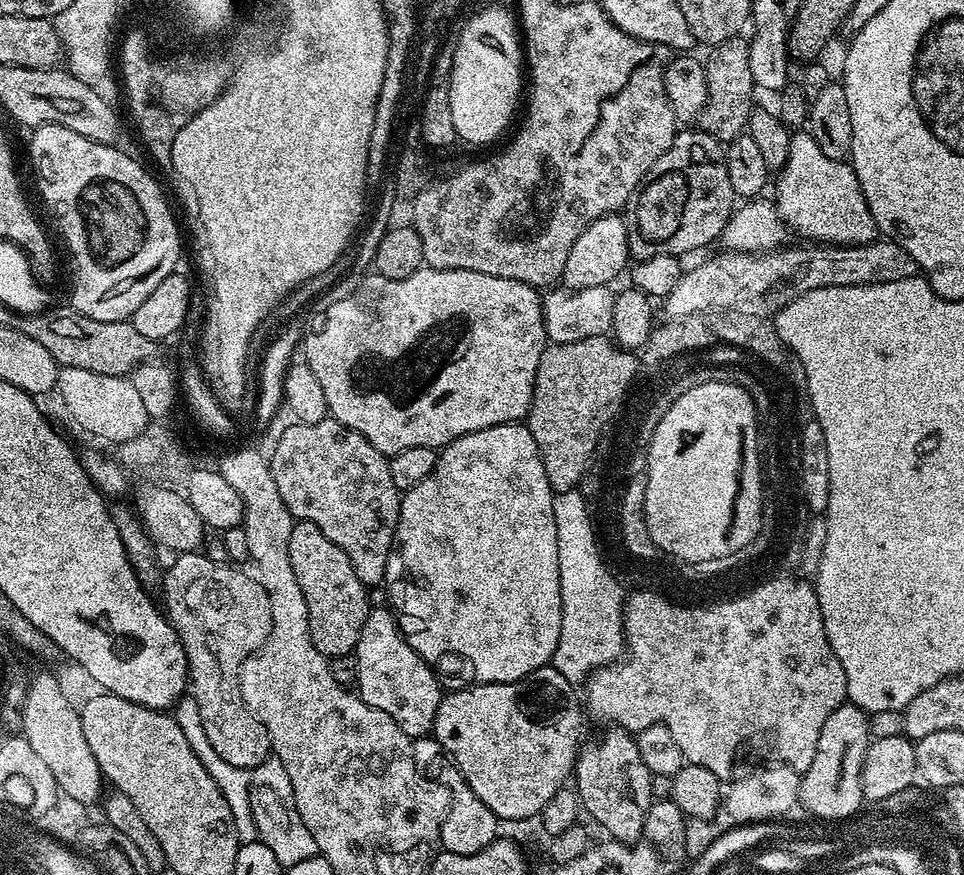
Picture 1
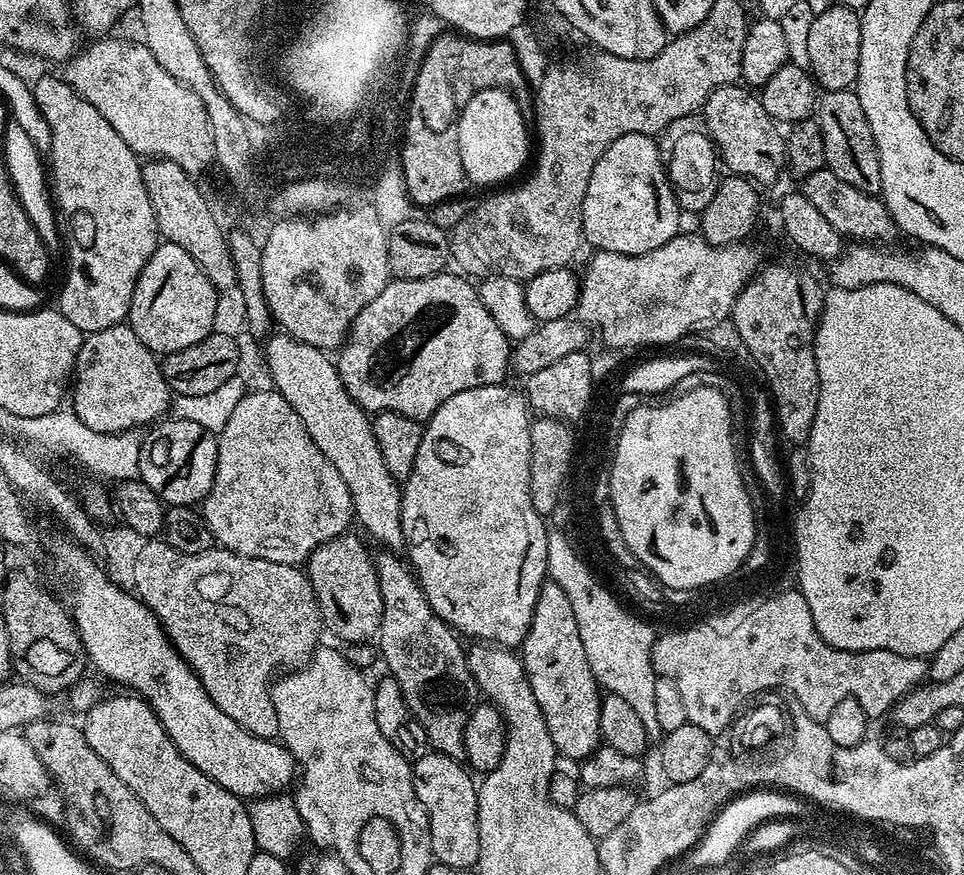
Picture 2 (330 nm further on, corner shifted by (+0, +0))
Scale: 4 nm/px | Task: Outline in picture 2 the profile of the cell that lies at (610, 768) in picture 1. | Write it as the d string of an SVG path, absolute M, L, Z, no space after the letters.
M545 579L540 587L538 602L534 606L534 618L530 622L530 630L518 655L524 661L524 673L528 675L530 690L534 690L534 699L542 710L542 718L546 722L546 730L550 730L550 738L554 738L554 746L561 757L579 762L591 752L601 747L600 739L600 698L602 689L594 678L594 670L590 670L590 662L586 658L586 650L582 650L582 638L578 638L578 622L574 622L574 610L570 607L570 598L566 598L562 586L553 580Z

